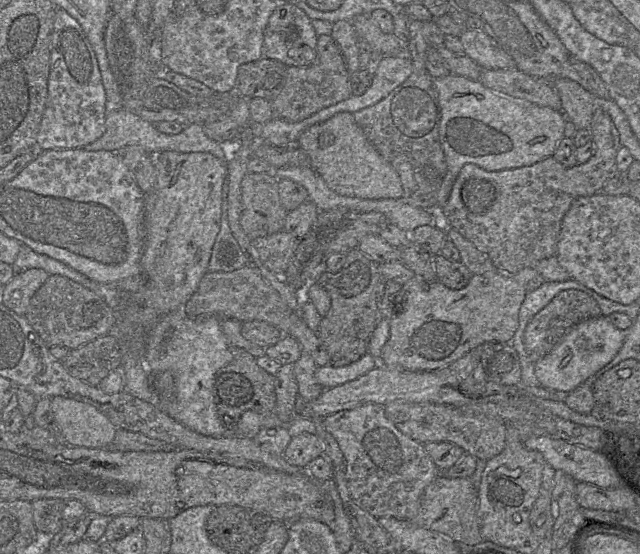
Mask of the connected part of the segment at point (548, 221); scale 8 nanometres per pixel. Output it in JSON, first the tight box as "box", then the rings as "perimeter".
{"box":[440,109,622,275],"perimeter":[[[597,109],[591,126],[595,153],[583,164],[565,167],[552,156],[530,166],[488,171],[476,164],[465,164],[451,189],[447,202],[440,209],[440,218],[447,227],[457,230],[485,253],[503,273],[515,275],[526,267],[534,267],[542,259],[556,255],[561,223],[572,203],[579,197],[591,196],[602,189],[616,172],[616,157],[622,147],[618,130],[608,113]]]}

